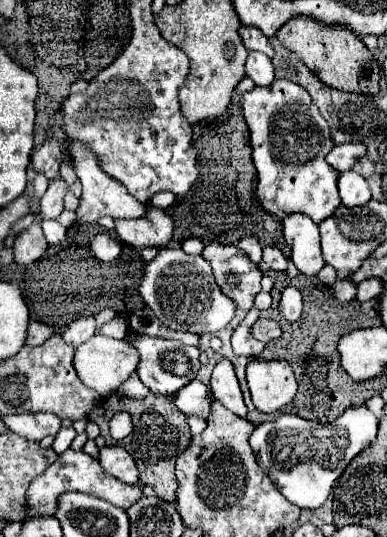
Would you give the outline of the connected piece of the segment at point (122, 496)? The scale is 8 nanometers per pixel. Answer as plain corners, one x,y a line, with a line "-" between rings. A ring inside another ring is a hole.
67,450
65,454
61,454
57,458
57,462
53,462
43,474
39,474
37,478
33,478
33,482
29,484
27,490
27,506
25,506
25,520
29,518
43,518
43,516
53,516
53,510
57,510
57,498
65,492
83,492
83,494
91,494
97,498
103,498
107,502
111,502
113,506
119,506
123,510
129,510
129,506
133,502
137,502
139,498
143,498
143,486
135,484
135,486
127,486
125,482
121,482
119,478
111,478
111,474
107,474
103,470
103,466
99,464
97,458
85,454
85,452
75,452
75,450

